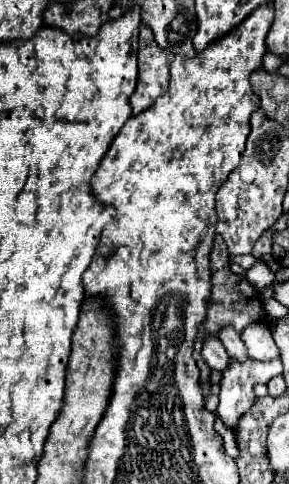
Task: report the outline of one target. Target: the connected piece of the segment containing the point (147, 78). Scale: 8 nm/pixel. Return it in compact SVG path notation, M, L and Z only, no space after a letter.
M140 25L140 49L138 49L138 85L130 97L134 113L146 111L168 89L168 67L172 55L162 51L154 41L148 25Z

